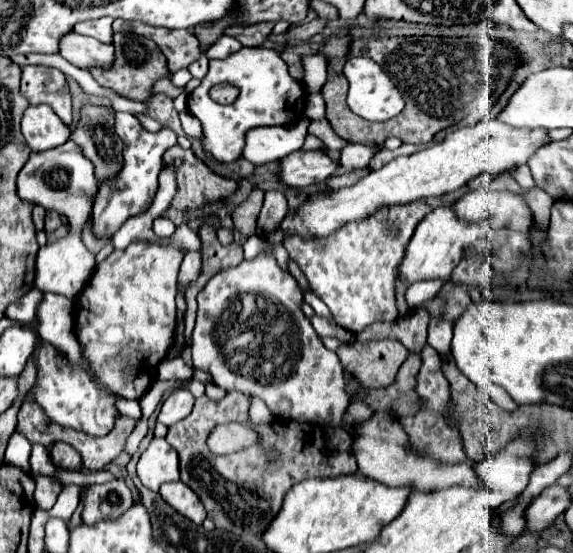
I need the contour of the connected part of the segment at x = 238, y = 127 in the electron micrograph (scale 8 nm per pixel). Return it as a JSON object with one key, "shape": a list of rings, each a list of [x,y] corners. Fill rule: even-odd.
{"shape":[[[241,47],[225,59],[209,59],[209,71],[187,95],[187,109],[199,119],[203,135],[203,151],[211,153],[221,163],[237,161],[243,155],[245,135],[249,129],[259,127],[257,123],[293,125],[299,121],[303,111],[303,83],[289,75],[289,65],[281,53],[267,47]],[[219,83],[231,83],[239,89],[237,99],[231,105],[219,105],[209,97],[209,89]]]}

